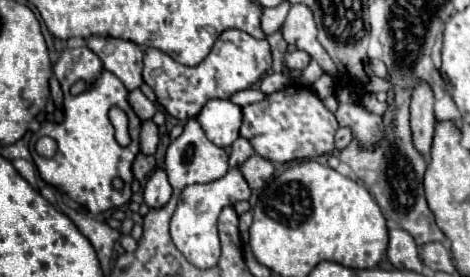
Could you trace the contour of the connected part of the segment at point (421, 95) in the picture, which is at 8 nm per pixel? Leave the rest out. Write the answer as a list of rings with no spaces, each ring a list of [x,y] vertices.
[[[417,82],[411,94],[411,130],[415,138],[415,148],[429,158],[431,138],[435,132],[435,116],[433,116],[433,90],[427,82]]]

